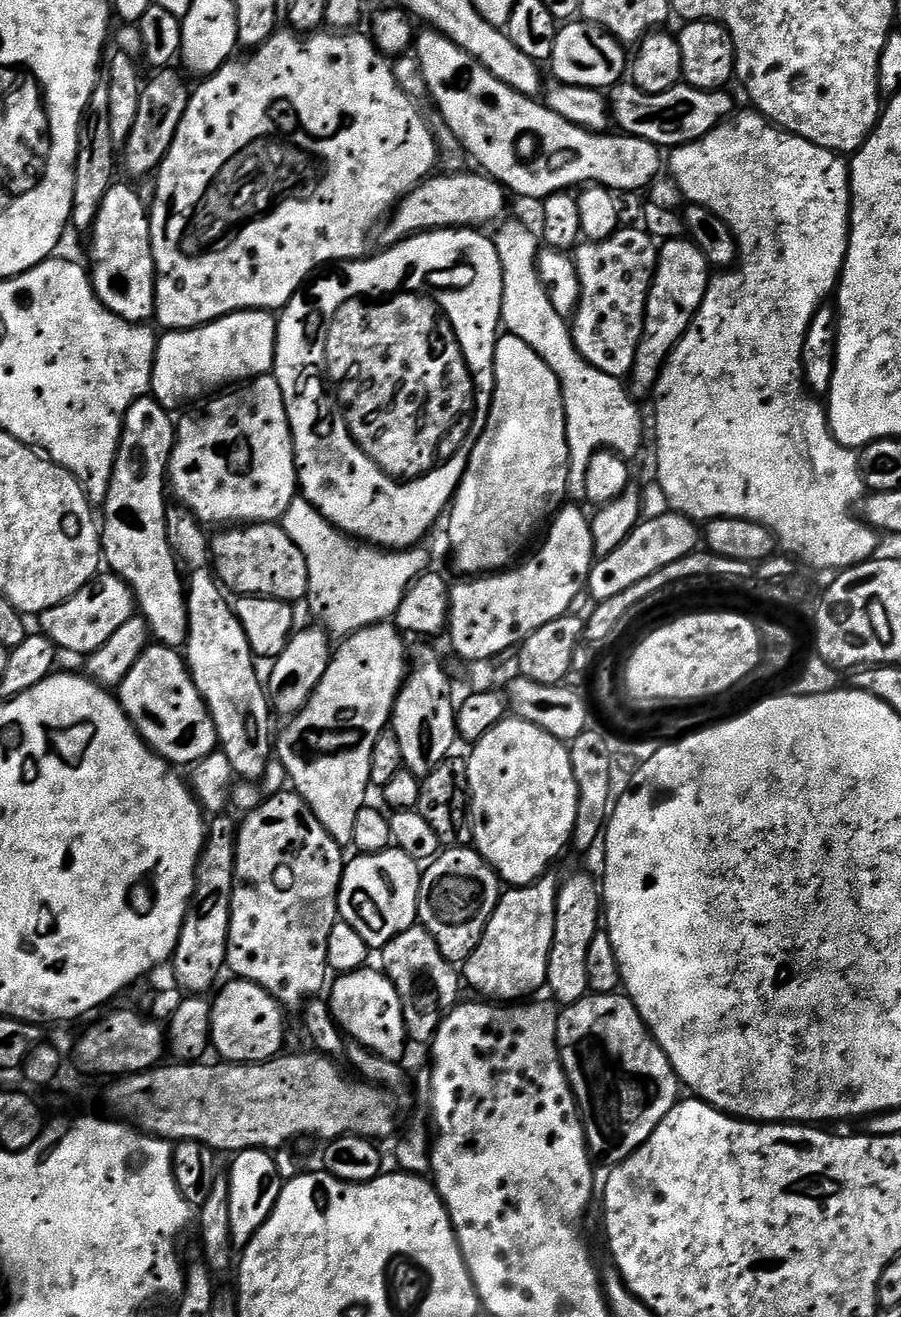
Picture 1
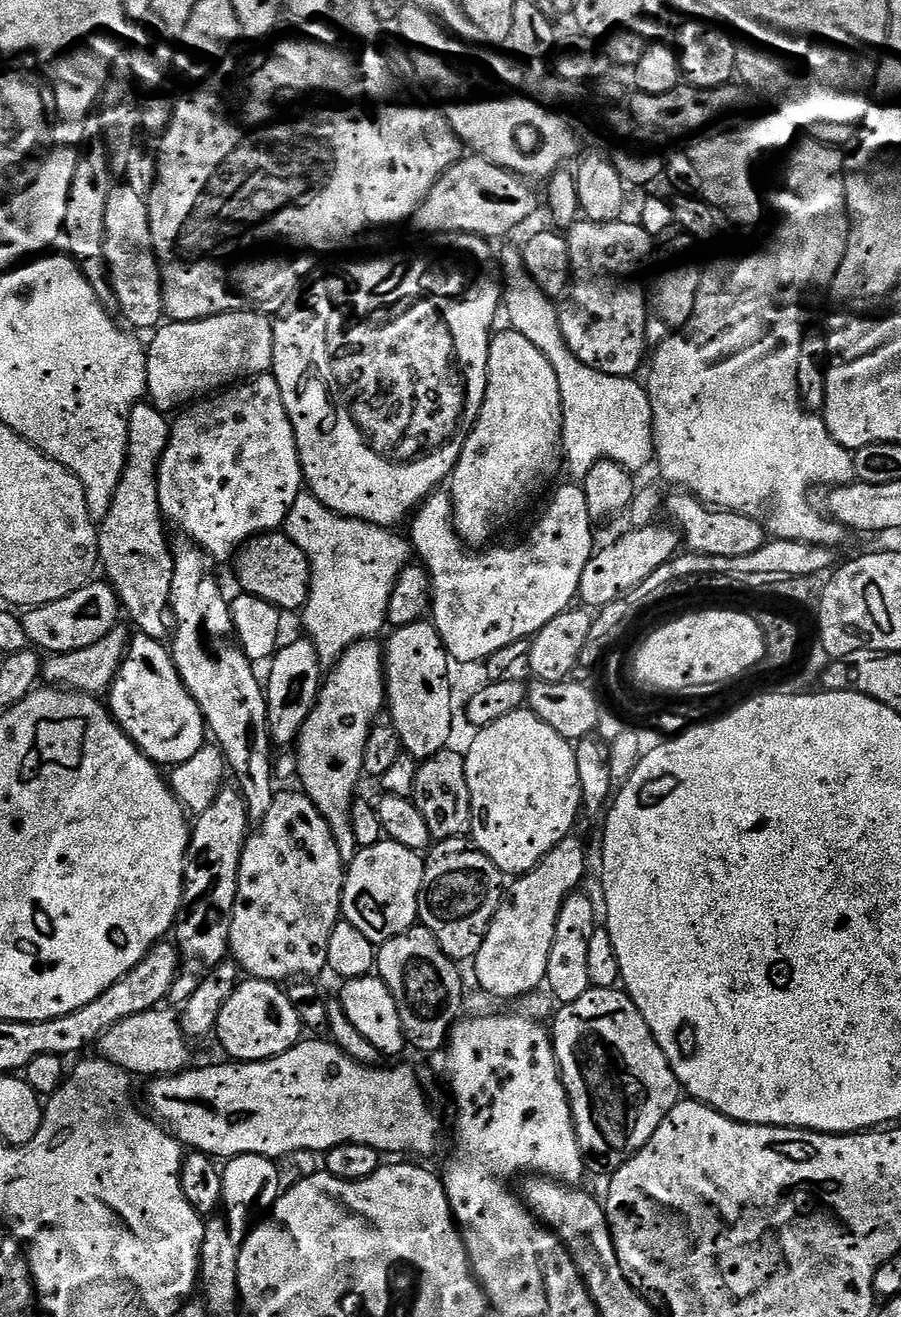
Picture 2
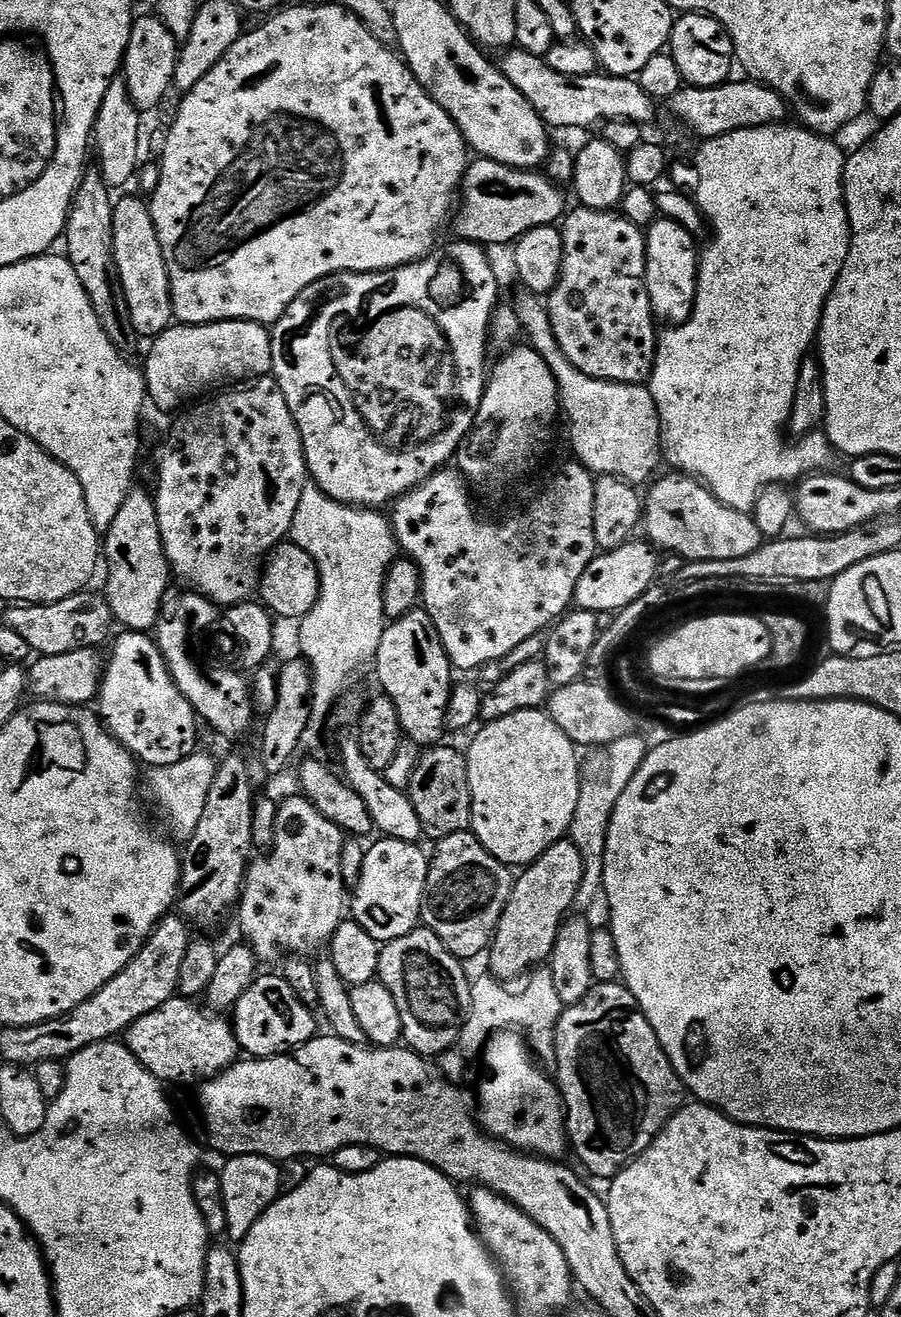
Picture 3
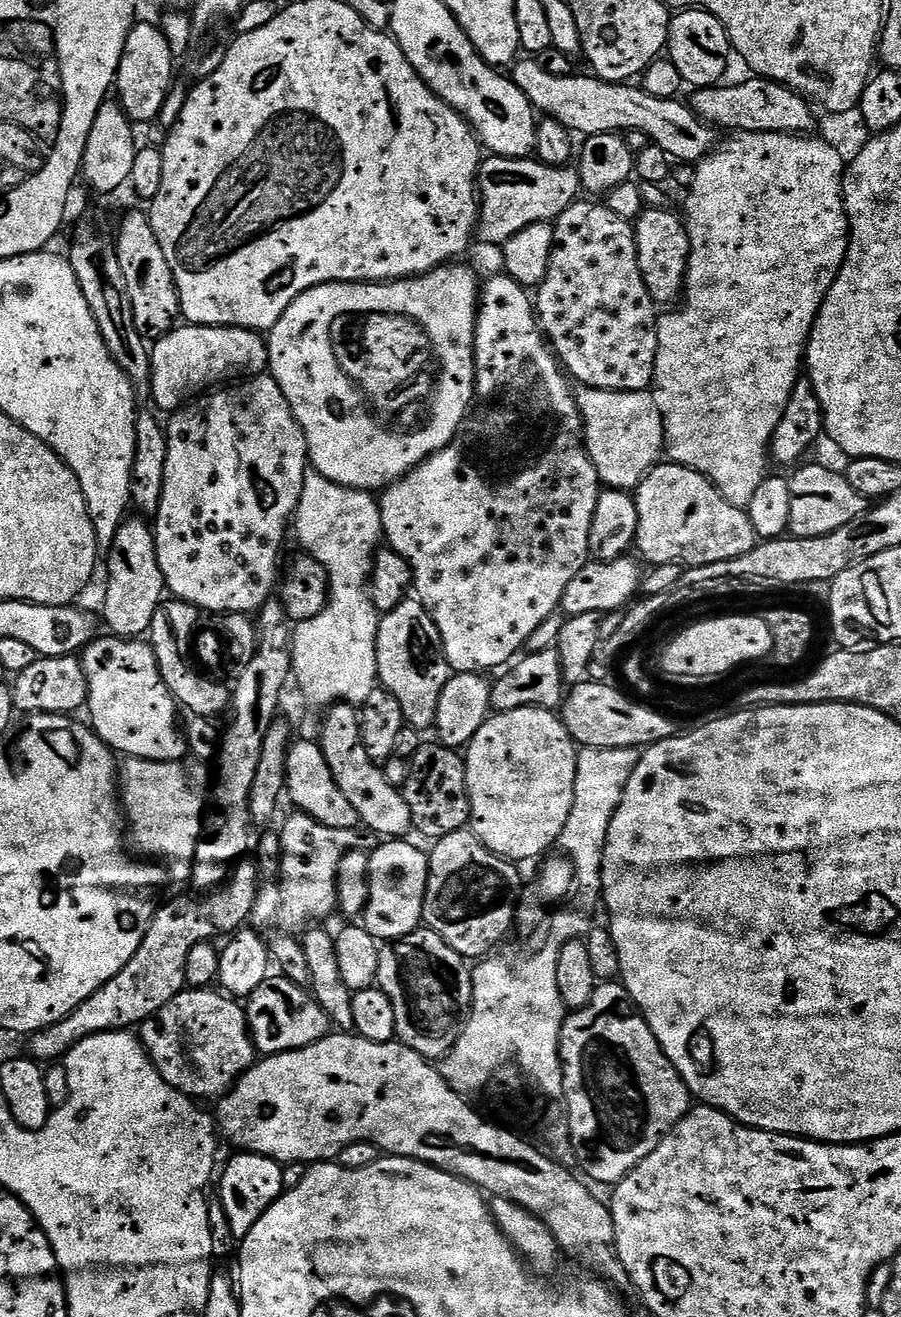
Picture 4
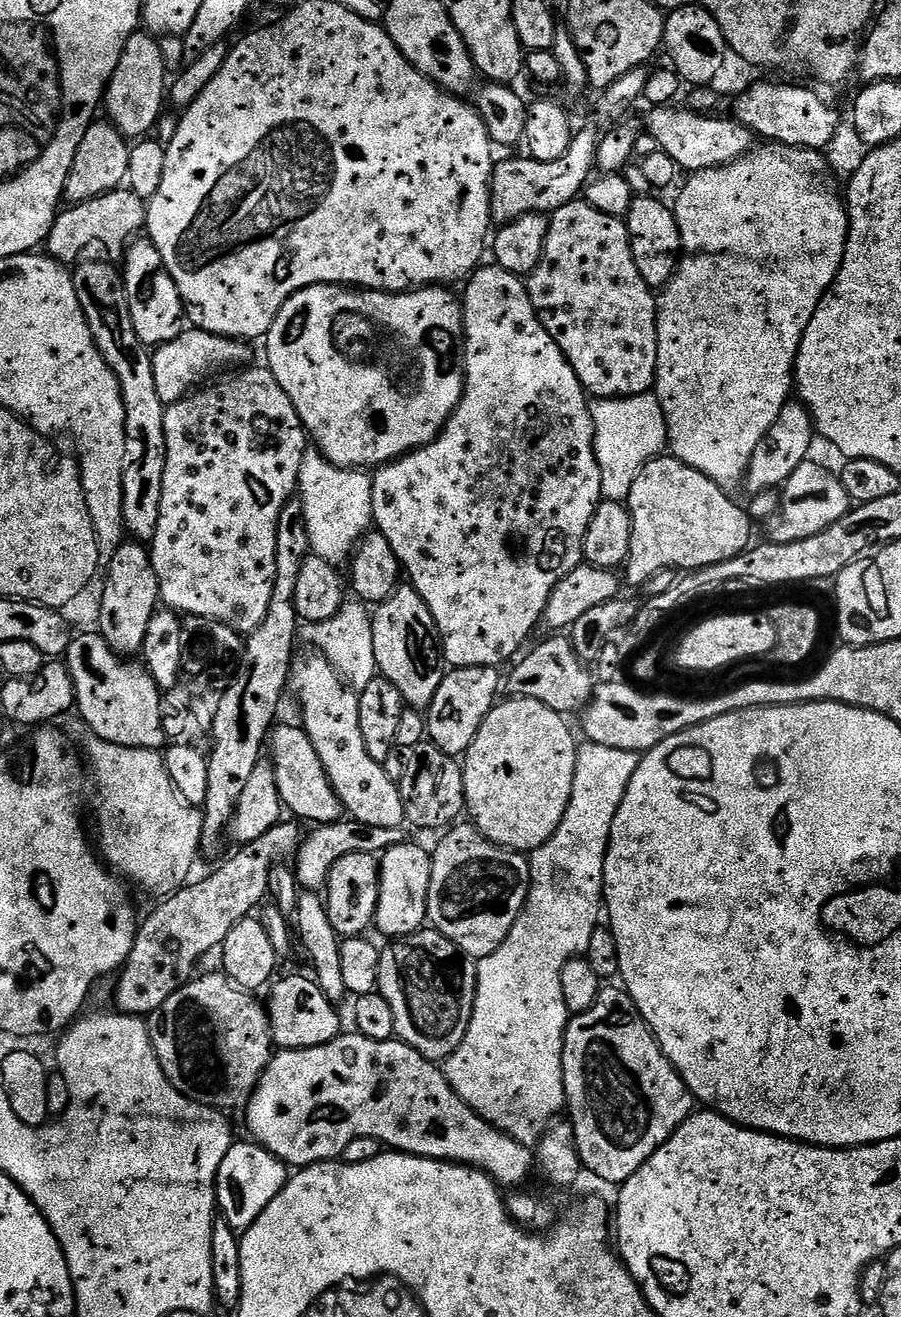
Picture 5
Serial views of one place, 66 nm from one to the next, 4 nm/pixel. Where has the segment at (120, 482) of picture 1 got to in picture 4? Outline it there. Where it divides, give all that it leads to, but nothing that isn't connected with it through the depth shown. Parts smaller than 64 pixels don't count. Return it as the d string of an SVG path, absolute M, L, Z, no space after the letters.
M125 519L120 525L112 549L106 554L108 589L104 592L104 620L111 635L140 638L147 633L154 610L158 610L161 600L165 599L166 589L162 570L158 566L155 531L147 519L132 519Z

